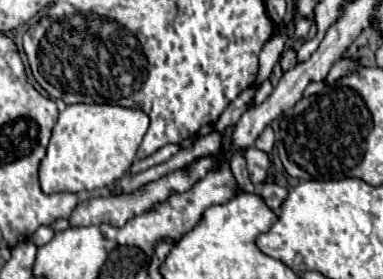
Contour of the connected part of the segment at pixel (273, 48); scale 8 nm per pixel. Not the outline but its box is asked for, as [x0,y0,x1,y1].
[257,30,288,85]

